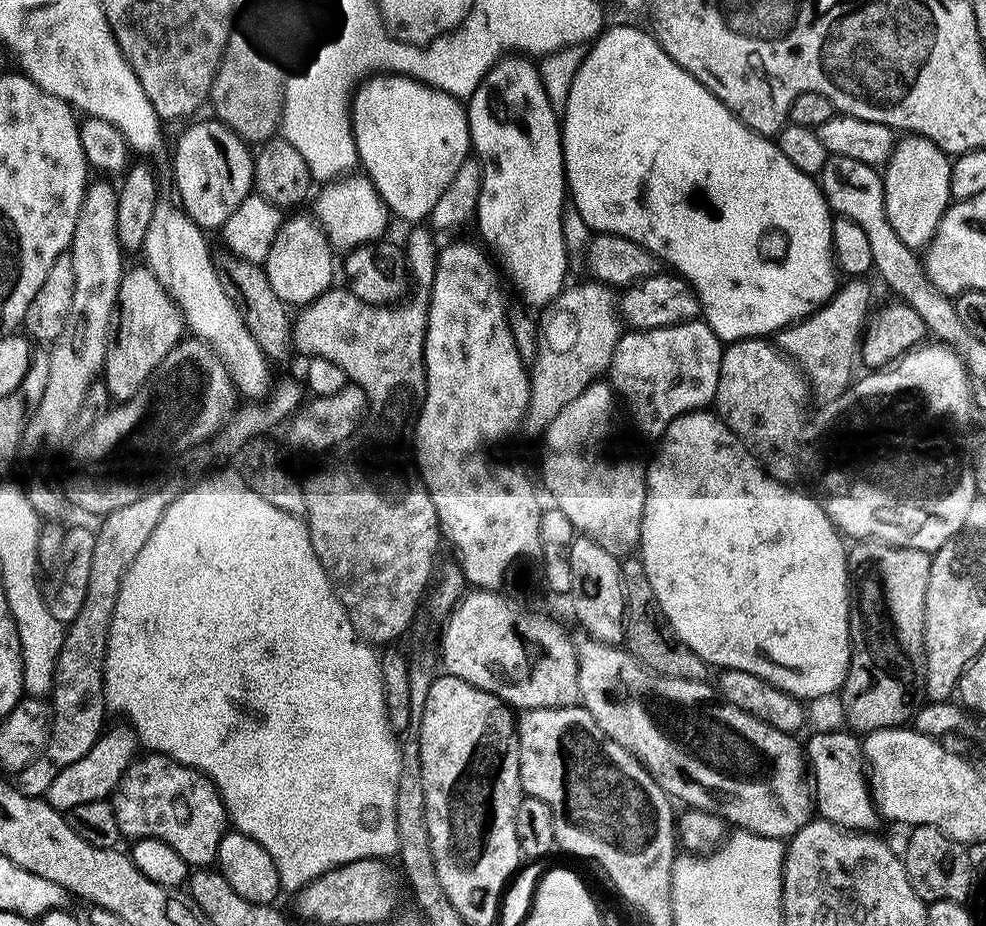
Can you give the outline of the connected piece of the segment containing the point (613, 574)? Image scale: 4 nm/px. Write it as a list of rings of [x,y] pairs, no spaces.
[[[580,534],[577,535],[570,546],[570,566],[574,574],[570,599],[572,599],[572,608],[576,611],[577,622],[580,623],[594,639],[601,640],[604,644],[612,644],[608,646],[619,645],[624,638],[625,606],[624,570],[621,561],[614,554],[610,554],[610,550],[602,550],[602,546],[598,541],[591,540],[589,536]]]

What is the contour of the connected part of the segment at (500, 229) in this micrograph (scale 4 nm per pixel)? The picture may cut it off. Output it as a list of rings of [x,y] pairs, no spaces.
[[[504,54],[495,64],[487,69],[488,72],[479,77],[476,89],[472,96],[467,97],[466,111],[468,114],[468,134],[470,148],[475,159],[480,162],[480,193],[476,203],[474,224],[480,227],[479,239],[490,249],[491,255],[498,261],[503,275],[512,279],[514,287],[520,291],[520,296],[535,310],[542,310],[548,303],[566,287],[564,275],[568,272],[568,253],[570,248],[565,243],[562,232],[562,214],[566,205],[566,177],[564,174],[564,141],[562,139],[562,124],[558,113],[551,108],[550,99],[543,89],[542,78],[539,76],[537,65],[524,54]]]

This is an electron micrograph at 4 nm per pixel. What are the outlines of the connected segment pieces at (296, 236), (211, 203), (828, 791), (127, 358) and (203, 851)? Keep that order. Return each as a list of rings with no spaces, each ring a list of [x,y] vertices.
[[[311,215],[292,216],[283,221],[276,240],[268,247],[262,265],[266,278],[270,278],[270,290],[278,294],[285,306],[311,304],[323,292],[333,287],[332,255],[334,249],[328,243],[328,236]]]
[[[215,118],[192,124],[176,140],[176,157],[172,160],[172,176],[176,179],[179,203],[188,219],[201,230],[223,229],[224,223],[253,191],[253,153],[249,145]]]
[[[841,730],[834,733],[818,733],[806,744],[806,760],[808,764],[816,764],[811,769],[814,777],[814,808],[823,819],[838,824],[849,830],[872,830],[878,821],[878,808],[874,803],[870,784],[864,781],[860,767],[866,761],[862,755],[862,744],[851,731]]]
[[[147,266],[129,267],[120,277],[114,331],[110,336],[102,373],[103,384],[108,387],[113,401],[123,402],[138,394],[162,358],[166,358],[172,347],[180,343],[185,335],[184,327],[186,321],[164,287],[163,279]]]
[[[144,754],[141,758],[133,759],[125,770],[123,778],[118,782],[116,791],[110,797],[110,803],[114,814],[118,818],[121,837],[129,841],[137,840],[161,840],[166,842],[190,866],[212,866],[217,863],[220,843],[222,842],[226,826],[226,813],[224,810],[224,799],[216,785],[203,776],[197,768],[188,768],[184,764],[172,759],[171,756],[159,754]]]

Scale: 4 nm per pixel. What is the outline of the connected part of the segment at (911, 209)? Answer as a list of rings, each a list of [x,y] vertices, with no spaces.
[[[908,134],[903,139],[904,141],[901,144],[899,141],[893,147],[892,154],[888,157],[886,167],[882,172],[886,218],[890,222],[890,226],[894,226],[894,234],[898,234],[898,238],[902,238],[902,242],[906,247],[920,250],[931,242],[932,236],[940,225],[940,219],[944,216],[944,211],[948,209],[949,203],[953,199],[952,191],[950,190],[952,165],[944,151],[924,137]]]

